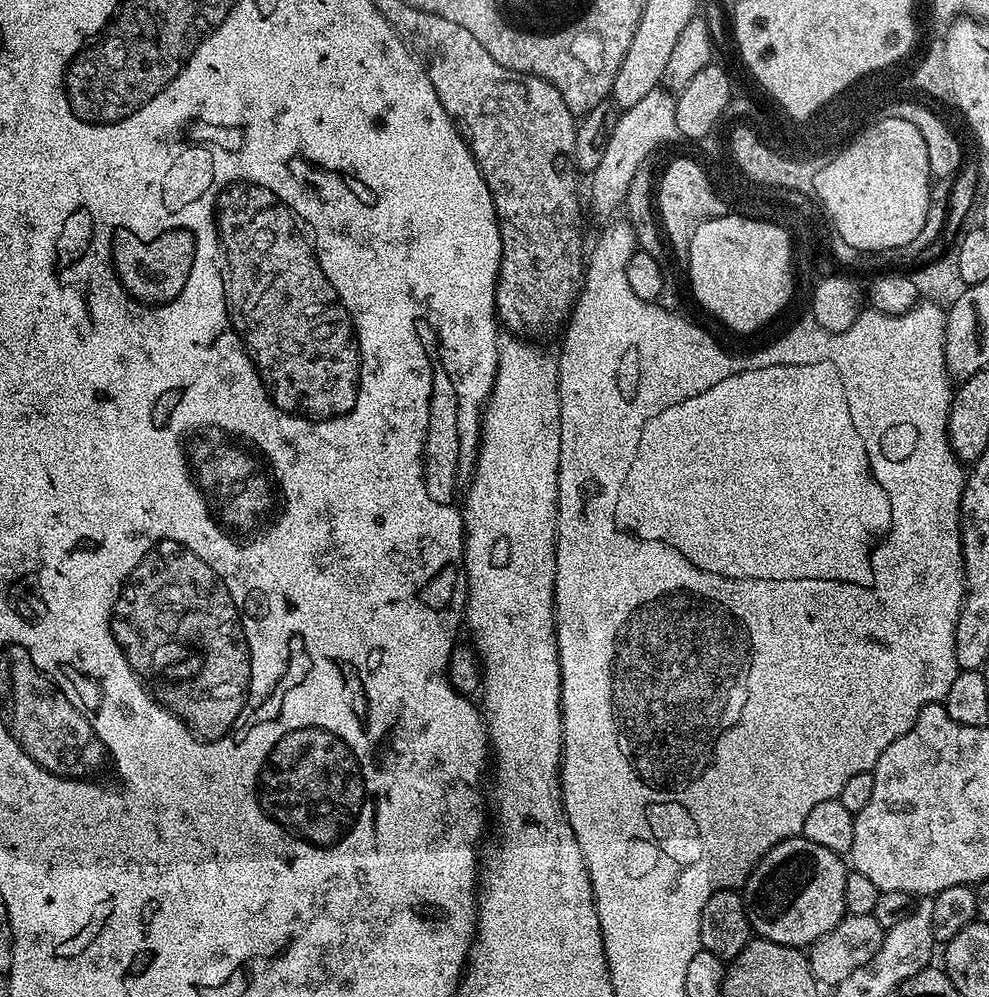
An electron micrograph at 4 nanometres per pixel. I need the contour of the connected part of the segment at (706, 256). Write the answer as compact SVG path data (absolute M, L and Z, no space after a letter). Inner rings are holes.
M731 214L704 220L692 231L686 263L688 280L692 283L692 292L696 295L697 302L736 332L756 332L767 320L774 319L779 312L783 313L788 308L784 303L784 295L793 293L794 290L789 284L784 285L779 278L752 280L756 276L756 268L779 270L783 264L788 264L788 240L784 240L784 232L776 232L775 226L752 224L750 218Z

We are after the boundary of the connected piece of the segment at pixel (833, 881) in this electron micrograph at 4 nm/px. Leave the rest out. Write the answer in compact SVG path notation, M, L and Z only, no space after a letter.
M803 834L791 836L781 844L775 844L755 864L752 872L742 885L742 895L748 921L757 937L785 944L791 948L807 949L822 934L830 934L834 926L844 919L844 895L846 894L846 878L849 869L844 868L841 853L826 850L826 846L818 846L818 842L810 842Z

